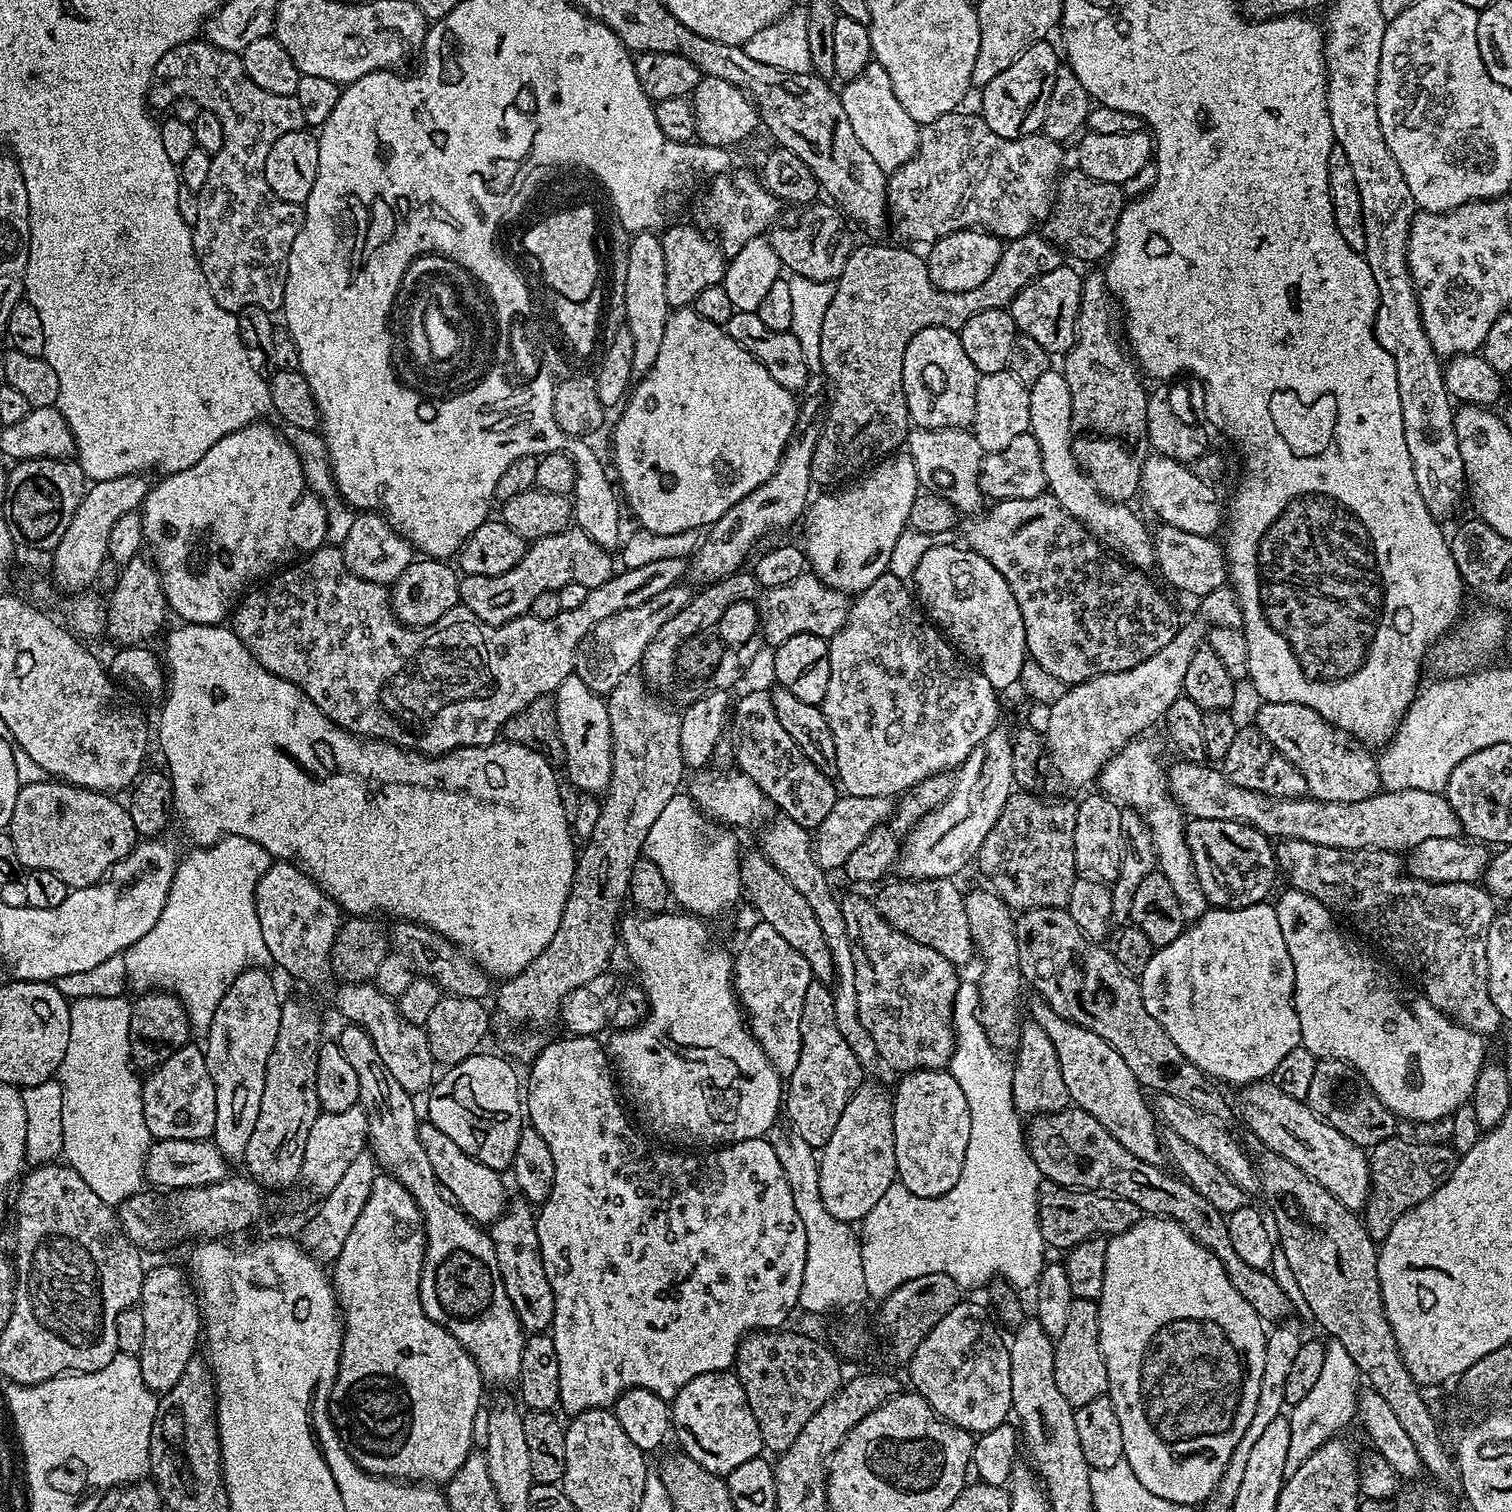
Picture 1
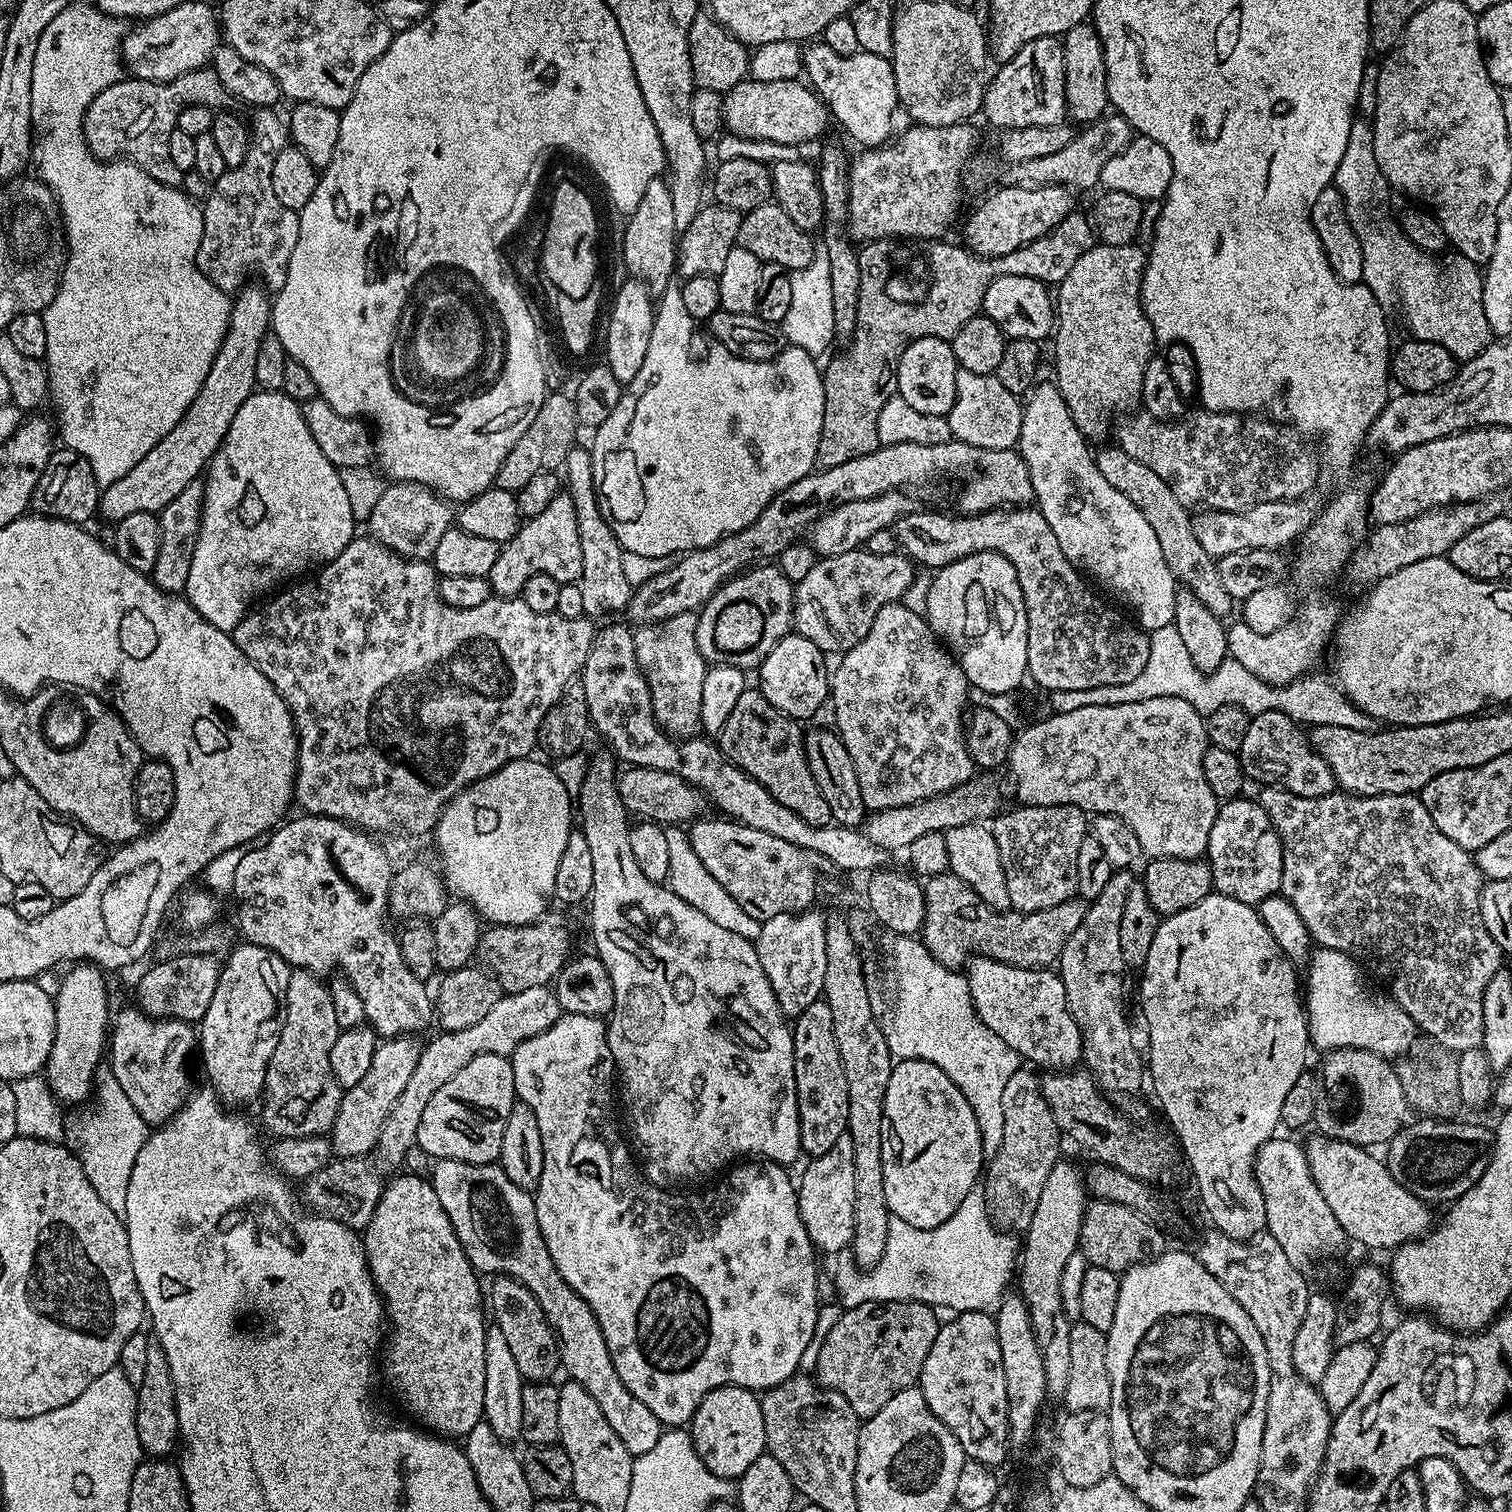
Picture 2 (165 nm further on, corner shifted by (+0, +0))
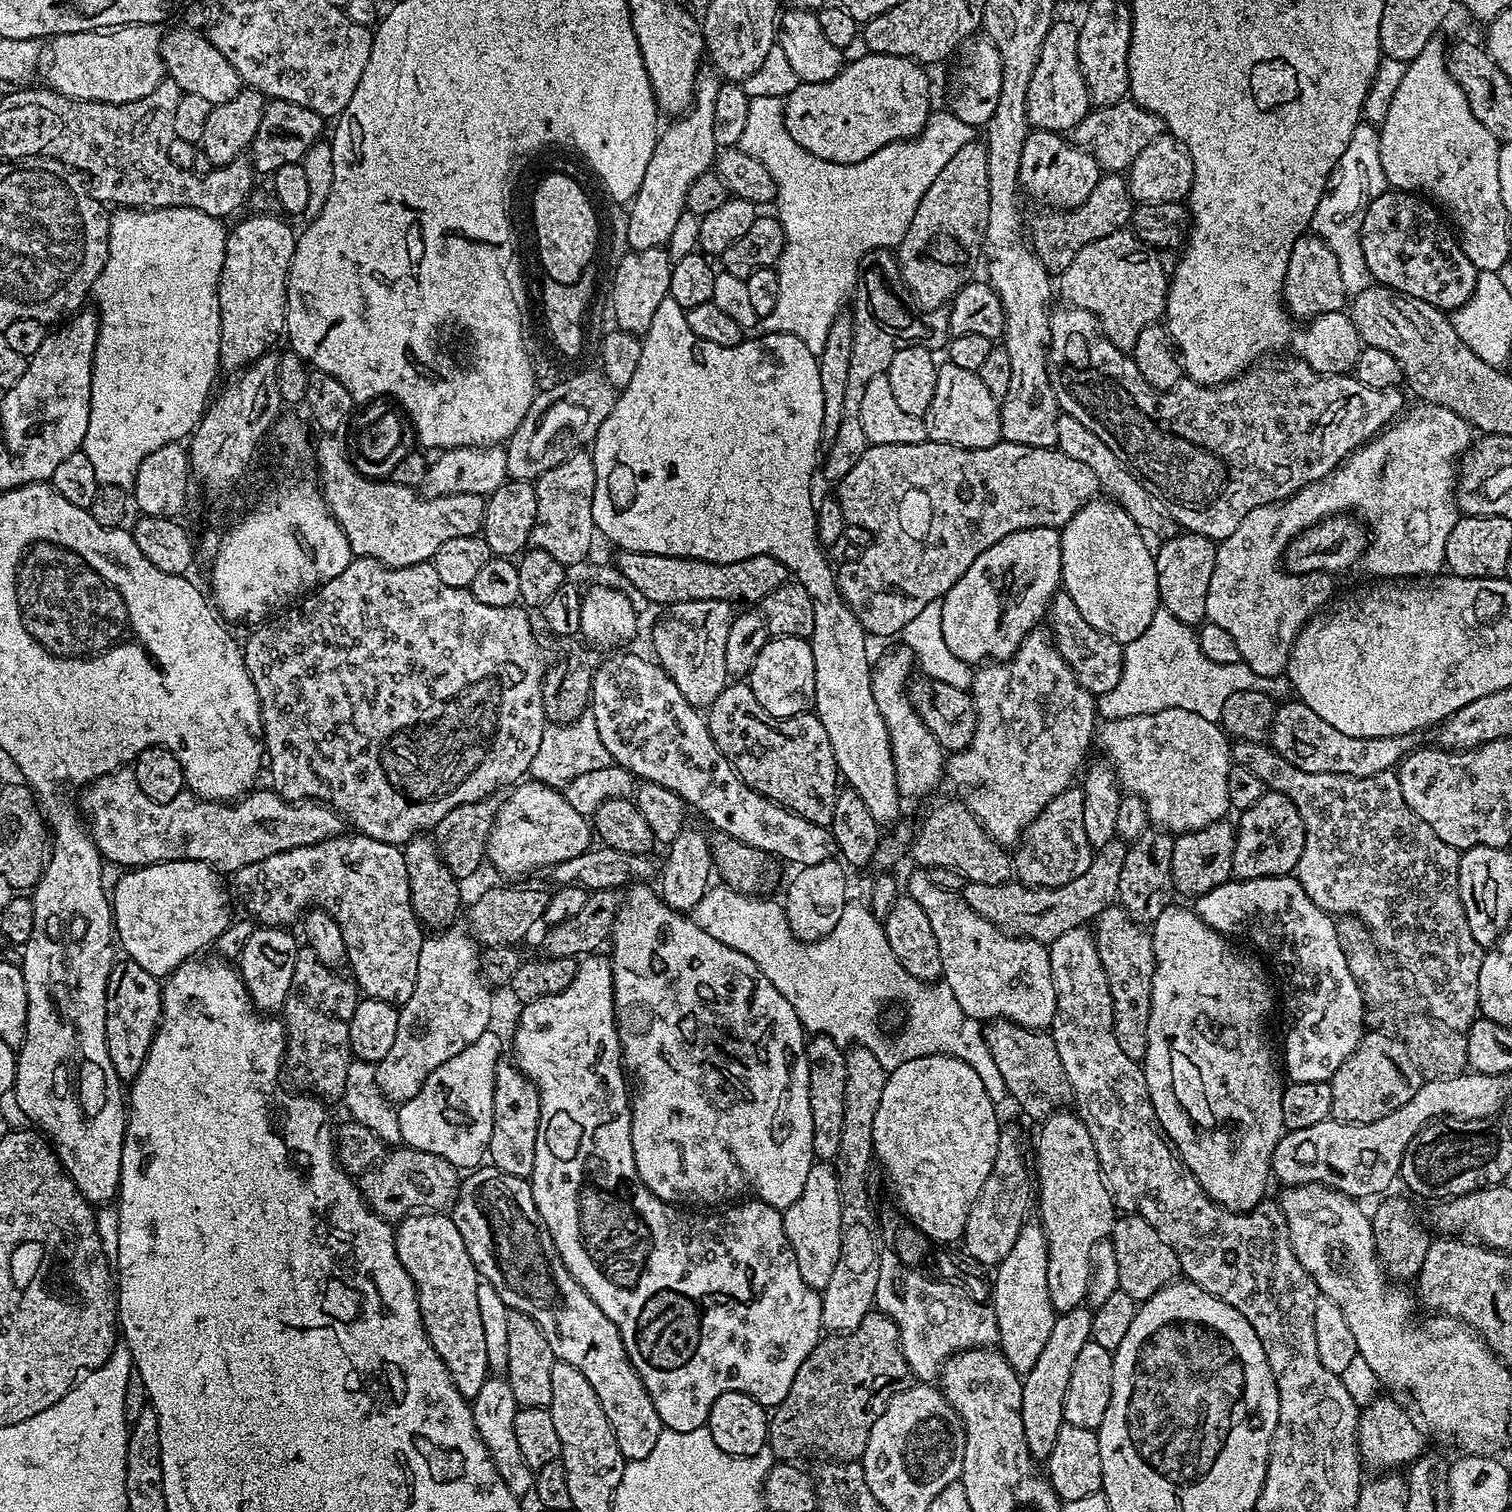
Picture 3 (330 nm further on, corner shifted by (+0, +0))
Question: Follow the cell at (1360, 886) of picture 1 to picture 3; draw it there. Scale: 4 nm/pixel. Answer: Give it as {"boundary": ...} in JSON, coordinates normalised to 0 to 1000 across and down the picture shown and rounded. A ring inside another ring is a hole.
{"boundary":[[[817,489],[815,492],[815,502],[817,505],[824,507],[828,511],[832,512],[832,515],[835,515],[837,522],[845,525],[851,525],[851,528],[853,528],[853,530],[856,530],[862,544],[861,567],[858,567],[858,573],[856,577],[861,589],[864,589],[864,591],[866,591],[866,594],[875,603],[884,607],[896,606],[903,613],[910,614],[910,622],[913,622],[913,624],[915,624],[915,627],[921,627],[921,630],[923,630],[923,632],[926,632],[926,635],[929,635],[929,638],[931,638],[931,640],[934,640],[934,643],[937,643],[937,646],[939,646],[939,656],[942,656],[942,659],[944,659],[944,663],[942,665],[944,667],[945,672],[954,679],[958,679],[960,682],[968,684],[970,683],[971,679],[977,675],[979,669],[978,642],[980,642],[982,628],[979,627],[978,623],[975,623],[975,618],[972,618],[972,610],[970,610],[970,602],[966,596],[966,564],[956,557],[954,557],[954,554],[951,554],[951,552],[948,552],[948,549],[946,549],[946,546],[943,546],[943,544],[940,544],[940,541],[938,541],[938,538],[935,538],[935,536],[933,536],[933,533],[930,533],[930,528],[927,528],[925,513],[923,510],[909,512],[906,515],[896,515],[888,512],[866,512],[866,509],[858,509],[858,507],[856,507],[856,504],[851,504],[851,501],[848,501],[848,499],[845,499],[838,491],[833,492],[826,489]]]}

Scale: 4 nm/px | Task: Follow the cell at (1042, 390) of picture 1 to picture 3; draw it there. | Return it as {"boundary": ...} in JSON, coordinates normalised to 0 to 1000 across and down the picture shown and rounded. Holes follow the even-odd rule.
{"boundary":[[[723,329],[716,333],[700,350],[701,360],[702,361],[702,377],[701,385],[703,391],[710,396],[710,401],[713,401],[713,406],[724,414],[724,417],[729,417],[729,419],[734,419],[740,426],[744,427],[755,422],[758,419],[758,414],[761,414],[761,409],[768,402],[766,393],[766,380],[763,363],[759,363],[757,358],[757,353],[754,347],[747,343],[741,333],[737,333],[732,329]]]}

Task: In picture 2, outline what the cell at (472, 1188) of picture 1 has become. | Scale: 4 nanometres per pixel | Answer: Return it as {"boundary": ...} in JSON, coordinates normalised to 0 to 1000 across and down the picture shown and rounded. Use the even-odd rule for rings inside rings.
{"boundary":[[[288,767],[286,771],[284,780],[287,784],[287,790],[290,790],[290,795],[292,795],[292,800],[295,800],[295,806],[298,806],[300,811],[300,816],[303,821],[306,821],[306,827],[309,829],[313,839],[317,843],[325,841],[325,843],[339,844],[343,848],[345,848],[345,851],[348,851],[351,856],[353,856],[358,869],[362,872],[362,876],[368,884],[368,889],[370,891],[371,903],[375,903],[378,901],[378,894],[384,894],[378,899],[378,912],[386,917],[388,922],[390,922],[393,927],[396,927],[396,933],[398,933],[401,940],[403,940],[403,946],[406,946],[406,948],[411,951],[411,956],[414,956],[414,959],[419,964],[427,962],[427,959],[433,959],[433,956],[435,956],[435,951],[440,946],[440,942],[437,942],[433,933],[427,930],[427,927],[422,927],[422,925],[419,925],[419,922],[414,919],[411,911],[409,911],[409,906],[406,906],[406,901],[402,897],[401,885],[390,864],[388,864],[386,858],[373,847],[372,843],[369,843],[364,832],[364,827],[361,827],[358,813],[356,811],[353,789],[350,786],[340,784],[340,782],[337,782],[337,779],[335,779],[335,776],[328,770],[309,770],[305,767]]]}

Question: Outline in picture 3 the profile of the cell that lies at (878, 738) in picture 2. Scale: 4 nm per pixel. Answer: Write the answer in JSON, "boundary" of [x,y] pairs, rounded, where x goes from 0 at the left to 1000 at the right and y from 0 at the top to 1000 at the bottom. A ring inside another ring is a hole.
{"boundary":[[[597,427],[590,429],[577,440],[577,456],[578,464],[581,466],[581,472],[586,478],[586,483],[590,494],[591,509],[596,527],[611,526],[616,524],[626,513],[626,498],[622,494],[620,488],[610,478],[603,466],[602,450],[604,449],[604,437],[603,431]]]}

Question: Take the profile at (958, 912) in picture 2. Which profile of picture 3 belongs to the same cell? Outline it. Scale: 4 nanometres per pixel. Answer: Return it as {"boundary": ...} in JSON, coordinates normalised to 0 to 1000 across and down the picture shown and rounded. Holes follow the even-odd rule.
{"boundary":[[[739,554],[723,565],[718,578],[705,583],[699,587],[678,587],[674,583],[658,585],[654,583],[640,583],[637,589],[638,595],[649,604],[657,612],[660,612],[667,619],[677,619],[679,622],[686,622],[689,625],[696,624],[705,615],[710,615],[722,612],[729,602],[736,600],[739,595],[739,581],[745,571],[746,558]]]}

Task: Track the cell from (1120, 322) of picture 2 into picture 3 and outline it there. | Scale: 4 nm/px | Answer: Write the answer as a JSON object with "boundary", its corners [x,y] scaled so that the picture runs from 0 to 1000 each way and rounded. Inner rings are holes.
{"boundary":[[[741,152],[737,155],[731,155],[731,157],[726,157],[726,160],[721,160],[718,163],[716,163],[716,165],[713,165],[713,171],[710,171],[710,173],[708,173],[708,176],[705,176],[705,179],[700,181],[700,183],[700,193],[704,196],[706,200],[710,204],[715,204],[721,208],[724,208],[726,212],[728,212],[728,218],[729,218],[730,222],[734,224],[734,226],[737,226],[737,229],[748,231],[750,226],[753,226],[753,221],[755,221],[755,218],[759,214],[764,214],[770,209],[771,205],[771,200],[772,199],[772,186],[774,183],[769,180],[768,174],[766,173],[765,167],[759,163],[751,156],[749,156],[748,153]]]}

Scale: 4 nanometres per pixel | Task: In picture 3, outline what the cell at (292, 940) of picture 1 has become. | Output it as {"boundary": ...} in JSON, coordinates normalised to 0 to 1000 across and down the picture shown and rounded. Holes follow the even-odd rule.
{"boundary":[[[226,552],[194,562],[187,562],[187,565],[179,565],[179,567],[173,567],[173,570],[160,573],[160,575],[155,578],[155,593],[161,597],[165,603],[162,604],[175,614],[192,612],[192,608],[198,609],[202,602],[207,599],[214,601],[222,608],[226,615],[230,629],[229,637],[233,638],[232,645],[236,654],[243,660],[250,660],[264,665],[271,663],[271,657],[274,657],[274,649],[276,649],[276,631],[279,631],[282,618],[271,595],[267,565],[263,559],[250,557],[244,553],[230,552]]]}

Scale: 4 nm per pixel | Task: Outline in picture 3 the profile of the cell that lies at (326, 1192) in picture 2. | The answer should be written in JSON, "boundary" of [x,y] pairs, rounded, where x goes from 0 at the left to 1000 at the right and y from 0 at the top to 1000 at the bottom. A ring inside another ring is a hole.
{"boundary":[[[262,758],[255,764],[251,769],[245,774],[237,776],[237,782],[238,789],[241,791],[243,798],[246,799],[253,806],[257,808],[264,808],[269,804],[276,802],[291,802],[298,800],[302,796],[302,790],[304,788],[305,776],[295,766],[290,766],[290,763],[282,763],[282,761]]]}

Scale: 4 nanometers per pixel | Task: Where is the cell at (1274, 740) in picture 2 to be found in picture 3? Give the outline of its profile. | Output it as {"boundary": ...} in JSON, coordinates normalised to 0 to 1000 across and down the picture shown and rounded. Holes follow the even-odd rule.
{"boundary":[[[856,462],[853,463],[853,466],[847,465],[844,469],[841,476],[840,494],[845,499],[848,499],[851,504],[856,504],[858,509],[866,509],[866,512],[888,512],[896,515],[906,515],[909,512],[921,510],[929,500],[932,500],[940,494],[940,489],[938,489],[940,487],[935,484],[919,488],[893,488],[893,485],[888,485],[888,483],[882,483],[882,480],[877,478],[877,475],[872,475],[872,472],[866,470],[866,467],[860,466]]]}

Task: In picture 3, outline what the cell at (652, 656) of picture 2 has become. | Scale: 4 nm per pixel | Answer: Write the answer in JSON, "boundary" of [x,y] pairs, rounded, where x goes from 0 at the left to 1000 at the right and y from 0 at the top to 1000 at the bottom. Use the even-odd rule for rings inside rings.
{"boundary":[[[474,397],[448,398],[438,403],[437,411],[431,415],[433,436],[440,446],[451,456],[454,464],[467,470],[483,451],[480,443],[480,421],[485,407],[485,400]]]}

